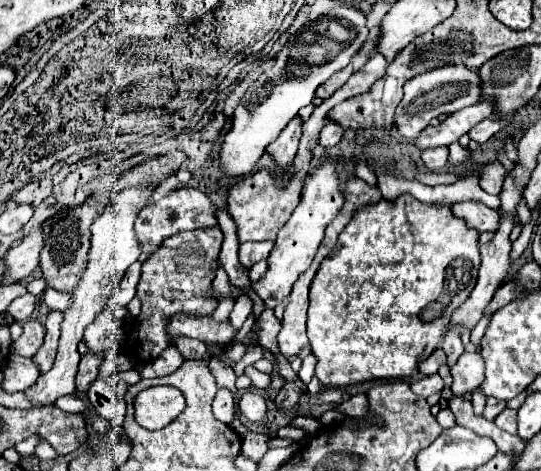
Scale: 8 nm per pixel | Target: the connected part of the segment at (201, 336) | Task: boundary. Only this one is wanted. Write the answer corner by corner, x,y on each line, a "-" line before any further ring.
185,314
173,316
171,324
167,326
167,332
171,336
171,342
175,342
177,336
191,336
201,342
229,344
235,336
235,328
229,322
215,322
211,316
185,316

